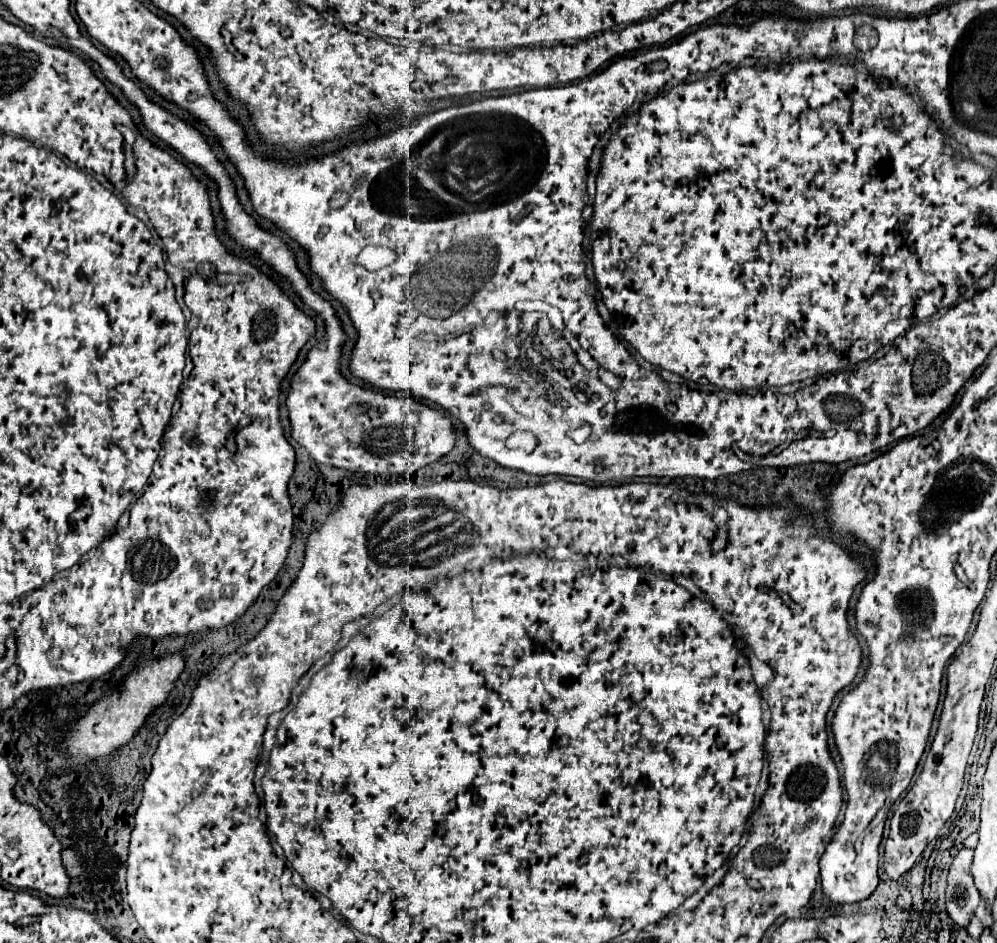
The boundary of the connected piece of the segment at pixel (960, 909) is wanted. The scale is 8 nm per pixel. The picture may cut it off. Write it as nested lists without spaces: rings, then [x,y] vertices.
[[[963,848],[955,856],[951,868],[949,868],[949,878],[947,878],[947,912],[953,918],[955,924],[967,926],[969,920],[975,914],[977,904],[981,902],[979,890],[973,884],[973,876],[969,872],[971,868],[971,858],[973,850]]]

